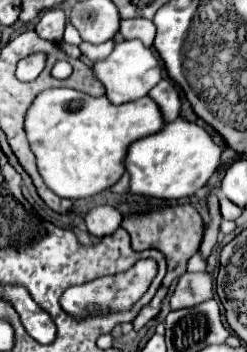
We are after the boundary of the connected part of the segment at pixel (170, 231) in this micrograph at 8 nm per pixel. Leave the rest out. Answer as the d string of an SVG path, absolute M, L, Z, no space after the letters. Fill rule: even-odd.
M175 205L175 207L167 207L167 209L151 209L147 213L131 213L131 215L127 215L123 219L121 227L129 233L131 247L135 251L143 251L143 249L153 247L153 249L161 251L165 255L165 259L167 259L167 275L163 279L163 285L157 289L157 293L149 301L149 305L143 307L141 313L133 319L133 329L139 331L145 323L149 323L153 317L157 317L157 313L161 309L161 301L165 299L171 281L185 273L189 257L199 251L199 243L201 243L201 237L203 237L203 221L201 221L201 217L199 217L195 207L191 207L191 205Z

